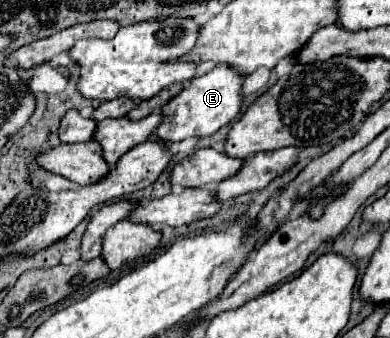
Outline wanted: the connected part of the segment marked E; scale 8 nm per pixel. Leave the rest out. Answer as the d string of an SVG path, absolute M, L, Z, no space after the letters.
M218 64L208 74L198 76L162 108L164 122L158 126L158 130L154 130L154 136L164 142L180 142L190 136L210 136L218 132L240 114L244 102L244 78L246 76L240 76L236 68L228 68L228 64Z

